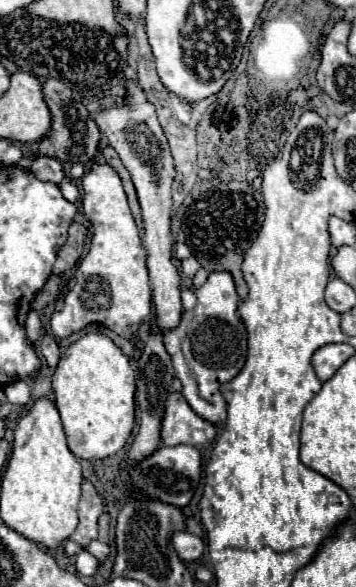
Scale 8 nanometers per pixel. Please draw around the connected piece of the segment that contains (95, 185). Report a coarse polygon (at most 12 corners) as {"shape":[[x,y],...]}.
{"shape":[[93,164],[95,226],[57,338],[103,324],[129,340],[151,314],[145,248],[119,174]]}

